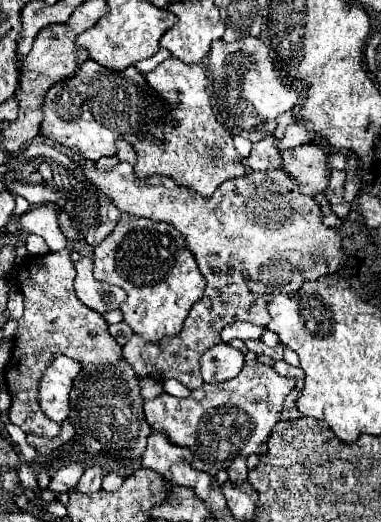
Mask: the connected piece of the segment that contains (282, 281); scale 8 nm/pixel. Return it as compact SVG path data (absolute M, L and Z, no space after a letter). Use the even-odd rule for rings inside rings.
M70 152L84 176L106 194L120 212L172 224L186 238L186 246L208 280L204 298L192 306L178 336L150 344L134 334L122 348L124 360L140 378L150 376L158 382L174 378L190 390L200 388L204 382L198 360L204 350L218 344L224 326L234 322L266 326L270 322L266 304L272 294L294 294L304 280L338 272L350 262L346 252L342 252L342 234L338 228L326 228L322 224L318 202L312 196L300 194L294 178L280 168L226 180L216 188L212 198L204 200L190 188L178 188L170 178L150 176L148 180L138 180L130 162L100 170L94 162L84 160L80 152Z

